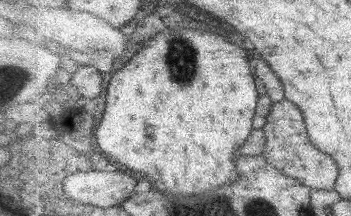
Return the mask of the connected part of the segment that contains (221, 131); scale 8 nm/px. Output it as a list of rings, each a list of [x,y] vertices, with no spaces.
[[[179,29],[179,33],[171,35],[159,35],[151,41],[145,42],[137,54],[127,62],[127,64],[112,76],[108,88],[106,89],[106,106],[101,121],[98,123],[94,140],[101,149],[102,154],[113,162],[125,165],[129,170],[140,173],[149,178],[151,187],[158,191],[169,191],[171,195],[201,195],[213,191],[217,187],[225,187],[241,178],[237,160],[241,155],[242,147],[248,142],[254,130],[254,119],[256,118],[257,108],[260,103],[260,96],[255,85],[254,70],[251,70],[247,51],[241,47],[225,41],[225,37],[213,35],[213,33],[203,33],[203,31],[193,31],[193,29]]]

